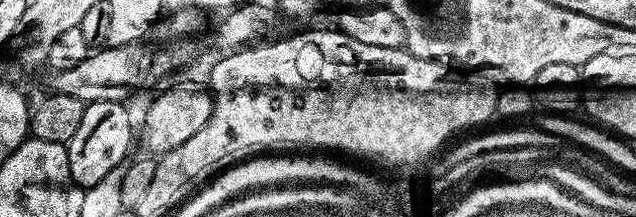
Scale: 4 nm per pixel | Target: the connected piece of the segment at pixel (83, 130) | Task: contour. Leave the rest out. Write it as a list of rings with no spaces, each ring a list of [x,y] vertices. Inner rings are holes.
[[[120,101],[89,102],[84,111],[84,119],[80,119],[80,128],[65,145],[68,151],[68,171],[83,190],[100,183],[100,179],[104,179],[112,167],[123,164],[131,156],[130,140],[133,137],[135,140],[136,129],[130,126],[130,113],[126,107]]]

